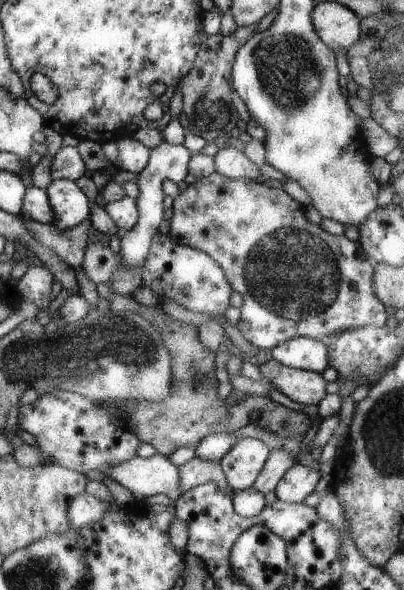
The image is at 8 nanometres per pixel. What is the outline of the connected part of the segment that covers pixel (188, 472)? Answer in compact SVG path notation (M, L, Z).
M194 457L192 460L181 464L178 470L181 477L179 494L185 494L185 492L205 484L205 482L219 484L219 488L223 488L223 492L227 492L227 496L231 496L231 499L236 494L235 490L229 486L229 482L225 480L225 474L223 474L219 462Z

